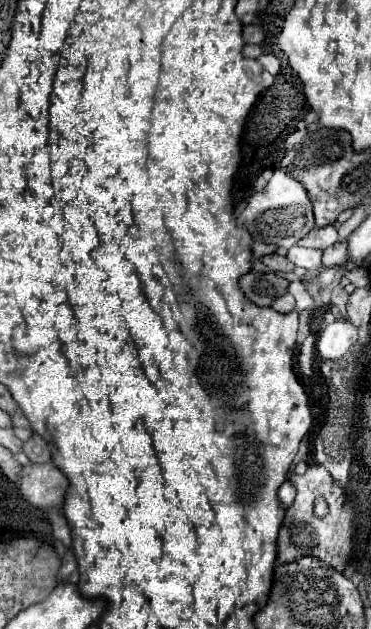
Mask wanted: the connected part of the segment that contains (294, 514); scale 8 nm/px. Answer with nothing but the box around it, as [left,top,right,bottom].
[277,464,353,572]

